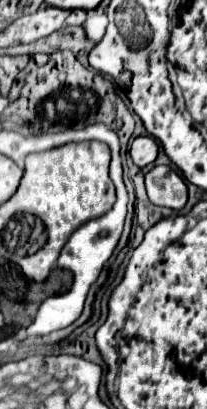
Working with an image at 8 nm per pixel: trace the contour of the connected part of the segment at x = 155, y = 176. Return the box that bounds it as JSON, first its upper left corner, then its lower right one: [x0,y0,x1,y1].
[145,166,187,210]

